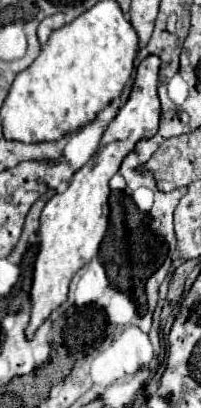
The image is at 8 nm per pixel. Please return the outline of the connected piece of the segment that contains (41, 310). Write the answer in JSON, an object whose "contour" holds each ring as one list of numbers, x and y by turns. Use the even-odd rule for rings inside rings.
{"contour":[[148,56,142,60,136,72,136,82,128,102,120,108,116,118,108,124,96,154,86,166,82,166,70,180,64,192,54,194,40,216,40,250,34,264,32,282,32,312,28,324,28,336,68,298,68,284,72,276,90,262,100,248,100,242,108,230,108,198,110,198,110,178,118,172,122,160,134,150,136,142,152,138,158,132,160,122,160,100,158,100,158,68,160,58]]}

